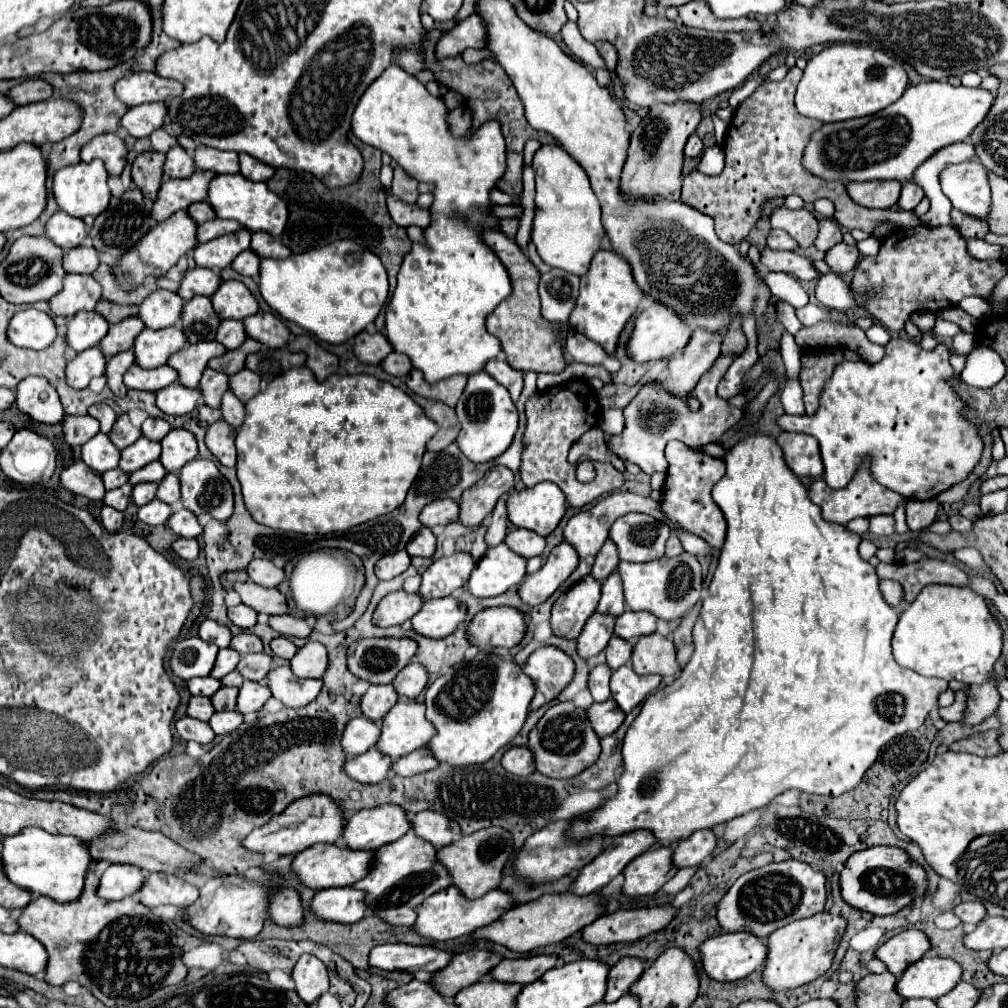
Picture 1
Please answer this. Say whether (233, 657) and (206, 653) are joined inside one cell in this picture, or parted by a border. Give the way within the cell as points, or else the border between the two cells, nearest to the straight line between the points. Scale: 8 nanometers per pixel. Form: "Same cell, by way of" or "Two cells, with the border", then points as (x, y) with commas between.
Two cells, with the border (209, 676), (209, 674), (211, 674), (212, 672), (212, 669), (214, 668), (214, 663), (216, 662), (216, 657), (219, 648)

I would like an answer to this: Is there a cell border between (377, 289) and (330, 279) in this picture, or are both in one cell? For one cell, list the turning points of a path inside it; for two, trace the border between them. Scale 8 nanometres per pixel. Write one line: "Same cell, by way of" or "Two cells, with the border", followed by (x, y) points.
Same cell, by way of (377, 287)

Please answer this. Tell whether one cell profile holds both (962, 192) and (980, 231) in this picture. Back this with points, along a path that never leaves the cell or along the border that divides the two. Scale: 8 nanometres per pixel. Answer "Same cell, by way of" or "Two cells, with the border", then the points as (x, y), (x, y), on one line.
Two cells, with the border (953, 208), (960, 210), (961, 214), (966, 214), (969, 216), (972, 215), (973, 218), (978, 218), (979, 220), (987, 220)

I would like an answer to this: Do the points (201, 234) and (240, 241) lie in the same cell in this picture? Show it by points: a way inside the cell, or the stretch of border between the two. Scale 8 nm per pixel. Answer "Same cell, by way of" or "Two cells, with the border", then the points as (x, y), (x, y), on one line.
Two cells, with the border (197, 244), (207, 243), (208, 241), (212, 241), (212, 239), (220, 238), (222, 235), (235, 233), (236, 231), (239, 231), (241, 228)

